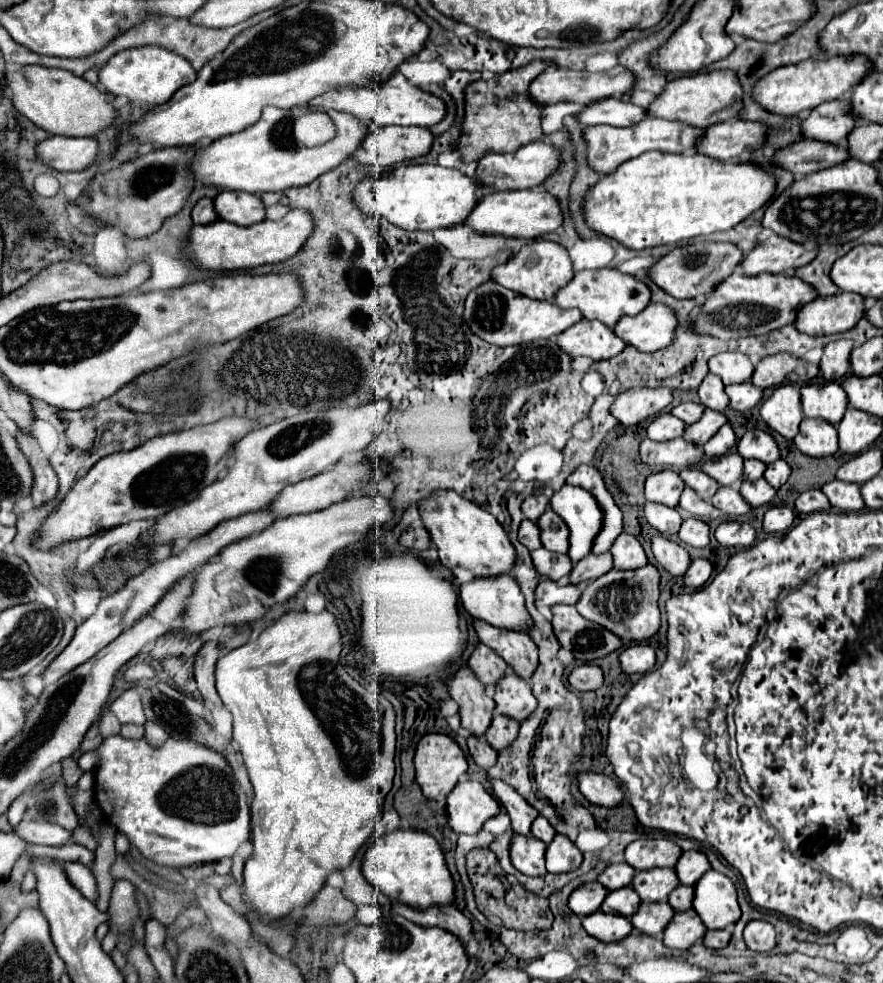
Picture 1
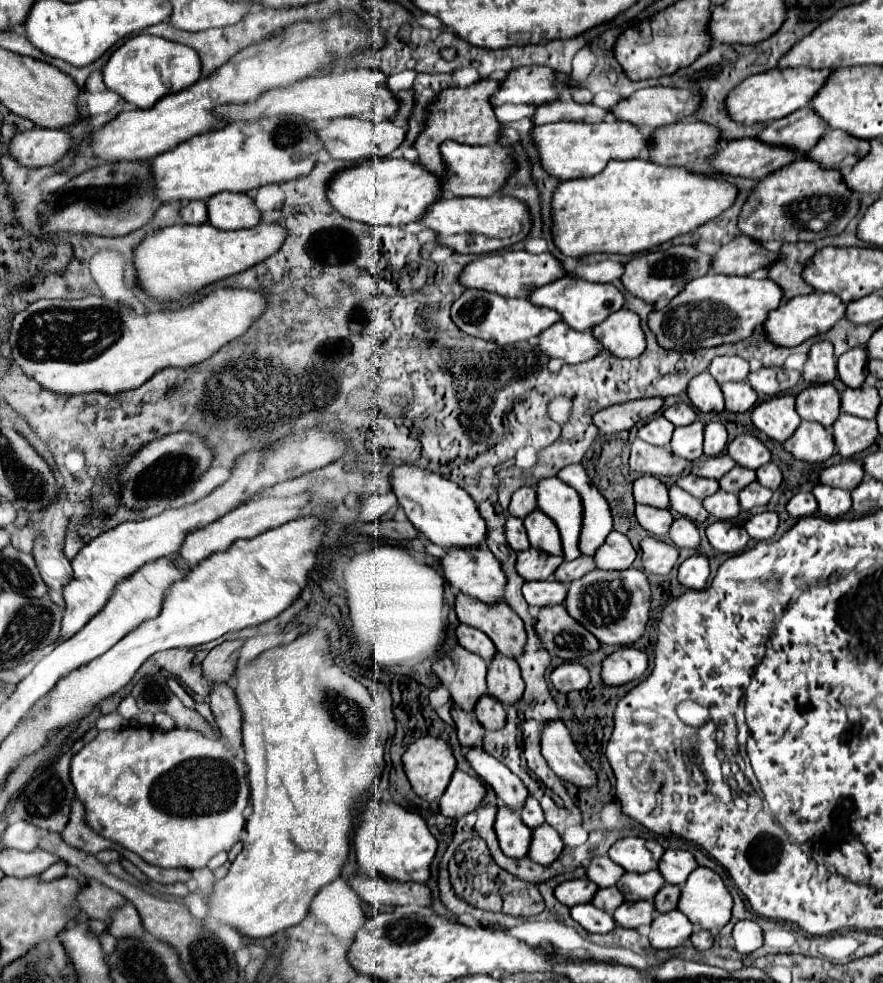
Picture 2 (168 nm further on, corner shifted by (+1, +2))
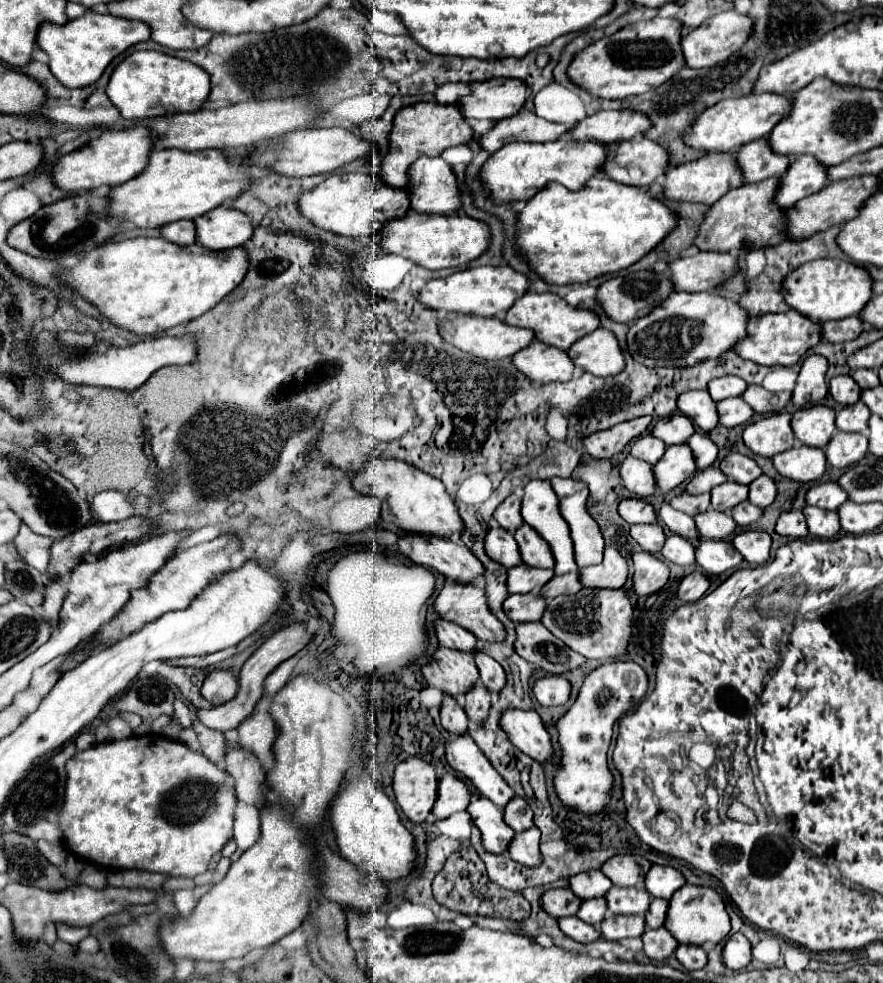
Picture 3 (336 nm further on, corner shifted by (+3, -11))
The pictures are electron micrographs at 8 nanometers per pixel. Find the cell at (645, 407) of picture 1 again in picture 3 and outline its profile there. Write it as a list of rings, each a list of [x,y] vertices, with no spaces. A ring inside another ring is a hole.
[[[637,417],[635,421],[625,421],[623,425],[615,425],[607,431],[587,435],[583,439],[583,445],[591,457],[611,459],[613,455],[621,453],[631,439],[645,433],[649,423],[651,423],[651,417]]]

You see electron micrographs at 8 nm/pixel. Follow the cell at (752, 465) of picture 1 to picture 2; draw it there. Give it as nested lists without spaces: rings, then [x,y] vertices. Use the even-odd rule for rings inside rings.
[[[735,466],[731,472],[727,472],[727,476],[723,476],[723,478],[719,480],[719,484],[721,484],[721,488],[723,488],[725,492],[737,494],[741,488],[745,488],[747,484],[751,484],[755,478],[757,478],[755,470],[743,468],[743,466]]]

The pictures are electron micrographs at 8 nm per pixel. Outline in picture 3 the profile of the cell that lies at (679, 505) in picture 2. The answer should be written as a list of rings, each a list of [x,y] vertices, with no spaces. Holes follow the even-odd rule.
[[[665,503],[665,505],[659,509],[659,517],[661,517],[663,523],[669,527],[671,533],[681,535],[681,537],[685,537],[685,539],[697,537],[697,529],[695,529],[693,519],[687,517],[685,513],[679,513],[679,511],[671,509],[669,503]]]

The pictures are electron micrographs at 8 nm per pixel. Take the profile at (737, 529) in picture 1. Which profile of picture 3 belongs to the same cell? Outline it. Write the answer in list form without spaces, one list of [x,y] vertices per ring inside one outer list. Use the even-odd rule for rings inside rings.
[[[703,541],[695,549],[695,561],[705,573],[713,575],[743,565],[743,557],[739,557],[729,541]]]

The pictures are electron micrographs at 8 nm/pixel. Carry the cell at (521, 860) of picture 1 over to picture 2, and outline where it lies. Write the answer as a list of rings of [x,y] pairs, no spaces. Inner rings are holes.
[[[499,804],[495,832],[499,836],[499,844],[505,856],[515,860],[529,856],[531,830],[523,824],[519,812],[509,812],[509,808],[503,808],[503,804]]]

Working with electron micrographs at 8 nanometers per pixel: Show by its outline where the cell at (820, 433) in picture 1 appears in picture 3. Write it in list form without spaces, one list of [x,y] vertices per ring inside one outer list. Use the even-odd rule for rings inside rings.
[[[807,445],[793,447],[789,451],[783,451],[775,457],[771,457],[775,469],[779,475],[799,481],[799,483],[809,483],[809,481],[819,481],[825,473],[825,453],[823,449],[811,449]]]

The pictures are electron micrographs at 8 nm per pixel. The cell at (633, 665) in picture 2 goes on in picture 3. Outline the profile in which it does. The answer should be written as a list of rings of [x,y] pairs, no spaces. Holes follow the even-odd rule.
[[[611,661],[593,669],[567,713],[557,721],[561,759],[553,777],[555,793],[563,807],[583,815],[597,815],[607,809],[613,791],[613,775],[607,767],[607,749],[611,745],[613,725],[647,693],[647,673],[635,661]]]

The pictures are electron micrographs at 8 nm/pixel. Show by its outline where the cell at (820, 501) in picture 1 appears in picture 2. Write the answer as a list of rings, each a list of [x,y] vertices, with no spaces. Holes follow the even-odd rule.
[[[805,492],[805,494],[795,494],[789,504],[787,504],[787,512],[791,516],[797,516],[797,518],[803,518],[803,516],[811,516],[817,512],[817,500],[811,492]]]

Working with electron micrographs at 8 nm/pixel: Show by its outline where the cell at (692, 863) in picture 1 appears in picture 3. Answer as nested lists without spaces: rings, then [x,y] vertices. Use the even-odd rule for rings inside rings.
[[[653,865],[645,875],[645,889],[649,891],[651,897],[671,899],[673,893],[683,887],[683,883],[685,883],[683,875],[673,867]]]

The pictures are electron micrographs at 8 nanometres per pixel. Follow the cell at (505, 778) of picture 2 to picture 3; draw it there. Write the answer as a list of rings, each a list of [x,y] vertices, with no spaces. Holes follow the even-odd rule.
[[[467,733],[449,741],[445,745],[445,751],[447,763],[455,771],[463,773],[479,789],[479,793],[491,799],[497,807],[503,809],[503,805],[507,805],[507,801],[515,797],[513,789],[503,781],[503,777],[495,771],[491,761]]]

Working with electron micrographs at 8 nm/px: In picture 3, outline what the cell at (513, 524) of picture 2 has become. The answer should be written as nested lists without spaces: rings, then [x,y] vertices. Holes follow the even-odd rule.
[[[491,527],[485,535],[485,553],[501,563],[503,567],[511,569],[515,565],[521,563],[519,557],[519,547],[515,545],[515,539],[509,531],[505,531],[503,527]]]

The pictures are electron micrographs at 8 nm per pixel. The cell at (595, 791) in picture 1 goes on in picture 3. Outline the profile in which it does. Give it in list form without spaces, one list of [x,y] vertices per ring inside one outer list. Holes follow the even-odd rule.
[[[507,709],[501,715],[499,725],[507,733],[509,741],[531,759],[543,763],[551,757],[553,749],[549,733],[545,731],[539,715],[533,709]]]

